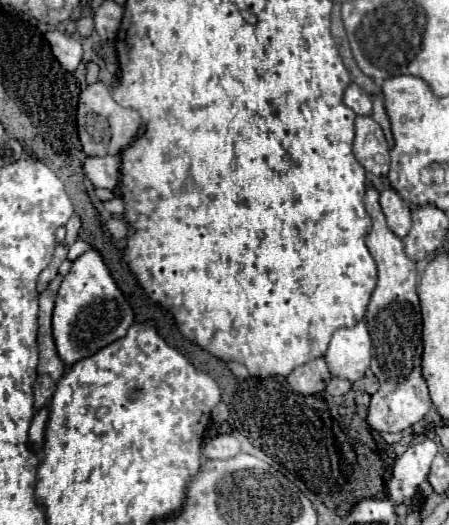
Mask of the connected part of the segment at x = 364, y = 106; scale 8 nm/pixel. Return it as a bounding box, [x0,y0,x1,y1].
[344,83,372,115]

